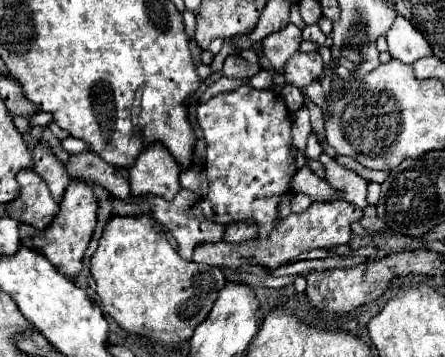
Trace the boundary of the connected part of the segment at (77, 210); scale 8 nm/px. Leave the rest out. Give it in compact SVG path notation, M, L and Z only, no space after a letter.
M72 180L70 186L66 188L66 194L64 194L64 200L60 204L58 216L54 218L54 222L44 232L38 232L32 226L20 224L22 246L40 252L42 256L46 256L52 262L52 266L58 272L62 272L68 278L74 278L74 276L78 276L82 272L84 252L88 248L88 242L90 242L94 226L96 226L96 210L98 210L98 202L96 202L96 198L92 194L92 188L88 184L84 184L84 182Z

